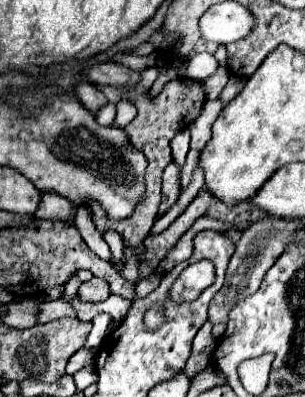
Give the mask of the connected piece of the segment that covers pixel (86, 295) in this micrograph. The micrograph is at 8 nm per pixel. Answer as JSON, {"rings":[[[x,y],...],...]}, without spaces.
{"rings":[[[92,278],[90,282],[84,282],[78,288],[78,298],[82,302],[104,302],[110,296],[108,282],[102,278]]]}

